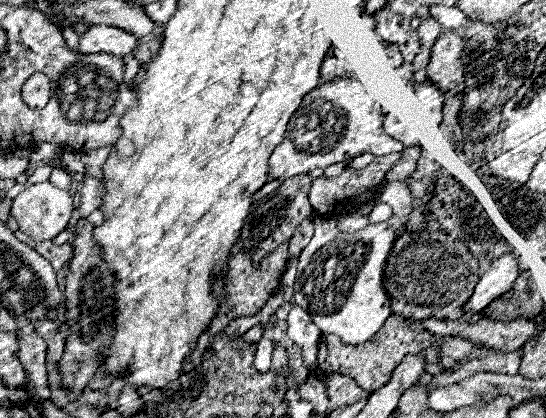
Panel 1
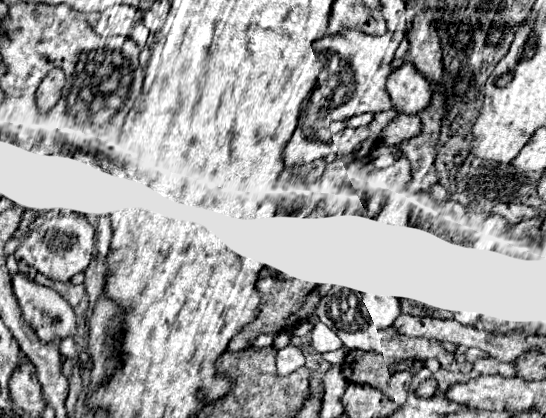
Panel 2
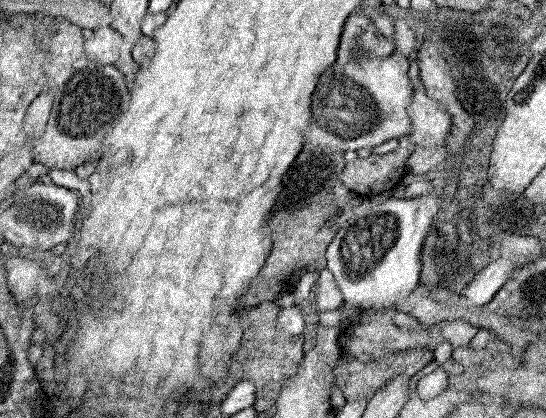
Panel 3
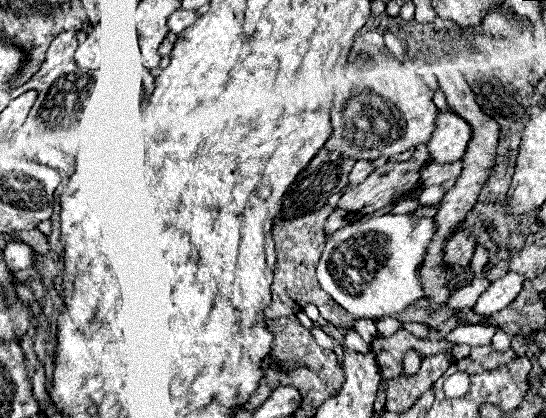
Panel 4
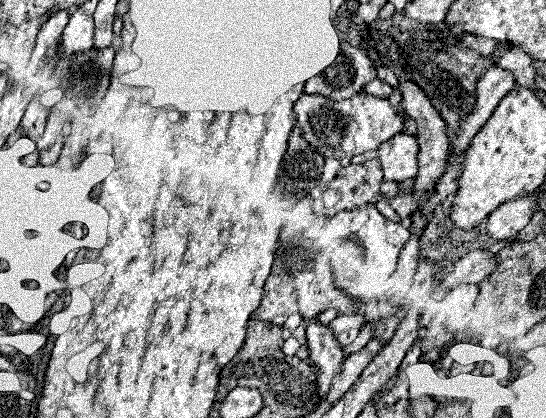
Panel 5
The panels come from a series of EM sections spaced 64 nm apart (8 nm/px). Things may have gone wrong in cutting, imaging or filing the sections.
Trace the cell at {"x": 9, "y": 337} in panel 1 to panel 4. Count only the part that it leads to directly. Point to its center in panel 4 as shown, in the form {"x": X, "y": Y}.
{"x": 9, "y": 322}

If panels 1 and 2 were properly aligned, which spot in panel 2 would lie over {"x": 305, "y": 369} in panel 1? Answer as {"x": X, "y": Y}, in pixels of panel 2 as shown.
{"x": 330, "y": 375}

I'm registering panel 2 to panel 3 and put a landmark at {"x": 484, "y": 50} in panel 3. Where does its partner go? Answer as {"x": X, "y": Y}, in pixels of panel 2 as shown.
{"x": 468, "y": 33}

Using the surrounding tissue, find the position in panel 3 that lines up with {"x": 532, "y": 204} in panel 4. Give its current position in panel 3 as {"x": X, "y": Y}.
{"x": 509, "y": 196}

